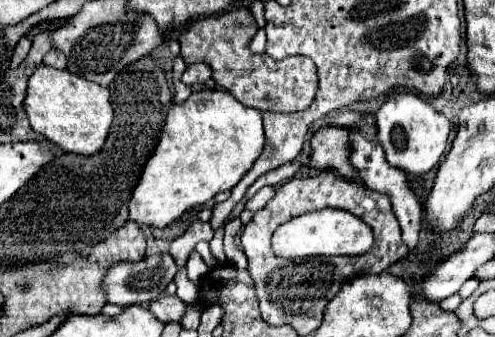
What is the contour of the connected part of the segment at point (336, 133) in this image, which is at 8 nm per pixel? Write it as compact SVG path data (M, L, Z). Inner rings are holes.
M327 125L313 133L311 137L311 167L323 171L333 169L341 177L357 179L357 169L351 165L349 153L349 127L339 125Z

